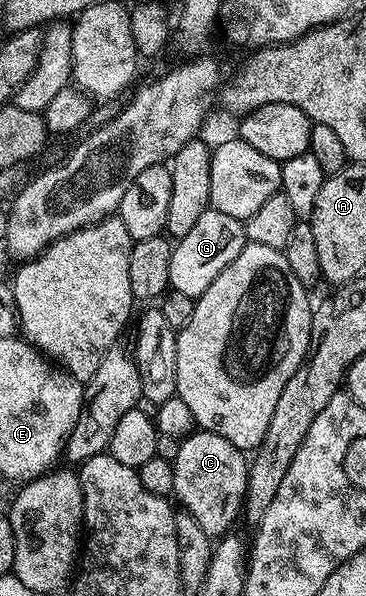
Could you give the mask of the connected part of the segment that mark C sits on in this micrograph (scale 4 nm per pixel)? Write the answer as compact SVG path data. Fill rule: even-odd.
M195 430L181 440L179 452L173 461L176 485L173 498L182 502L181 506L190 511L204 533L211 537L221 537L231 530L246 502L248 484L247 456L236 445L224 441L211 431Z

